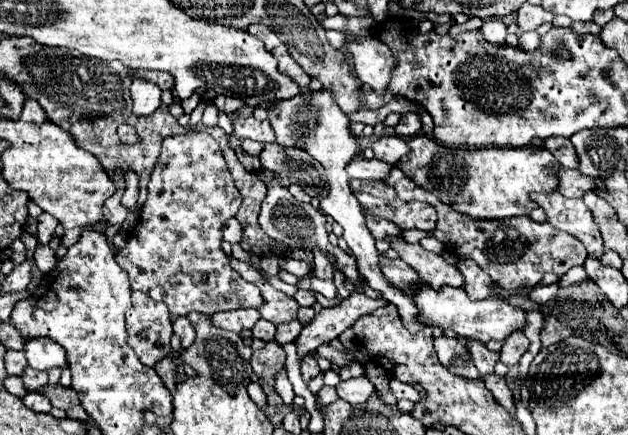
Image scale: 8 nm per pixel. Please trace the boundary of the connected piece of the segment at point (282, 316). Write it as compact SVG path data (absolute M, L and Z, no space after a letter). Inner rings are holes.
M265 278L262 284L267 289L261 287L261 295L265 299L265 305L259 309L261 317L267 319L267 321L271 321L271 323L275 323L275 325L293 321L297 317L297 309L299 309L297 301L291 299L291 297L287 297L285 293L273 289Z

